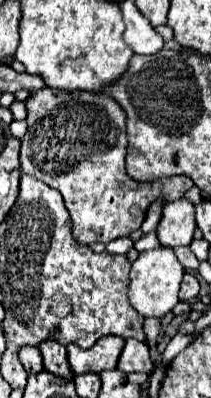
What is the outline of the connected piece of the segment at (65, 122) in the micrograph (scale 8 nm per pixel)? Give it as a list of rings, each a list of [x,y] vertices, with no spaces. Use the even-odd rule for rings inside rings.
[[[39,89],[29,95],[25,101],[27,107],[27,125],[29,131],[21,139],[21,173],[31,175],[49,187],[57,189],[63,195],[65,207],[71,215],[73,237],[79,245],[95,245],[109,243],[117,237],[129,237],[135,229],[145,221],[147,207],[153,199],[163,197],[167,201],[175,201],[183,197],[187,189],[193,187],[193,181],[185,175],[163,177],[151,183],[133,181],[125,171],[125,155],[127,155],[127,133],[125,133],[125,111],[119,103],[107,93],[93,91],[53,91]]]

